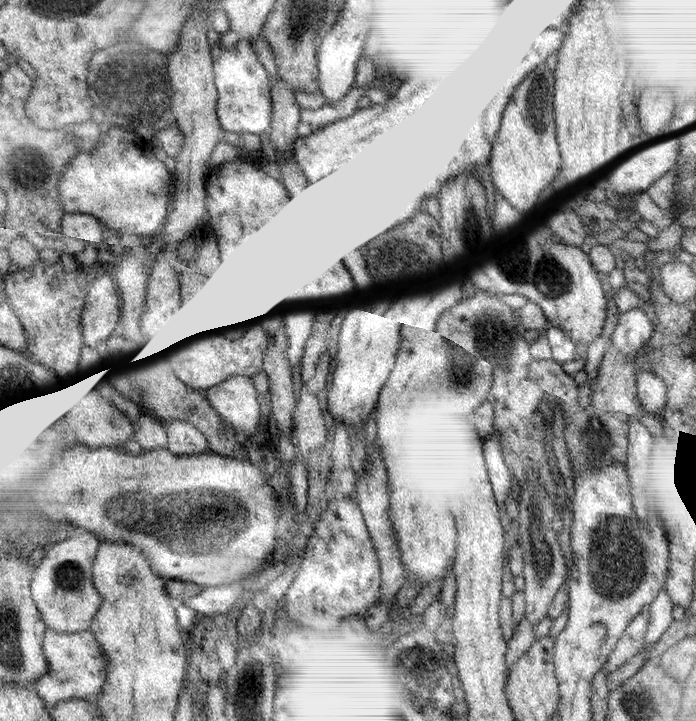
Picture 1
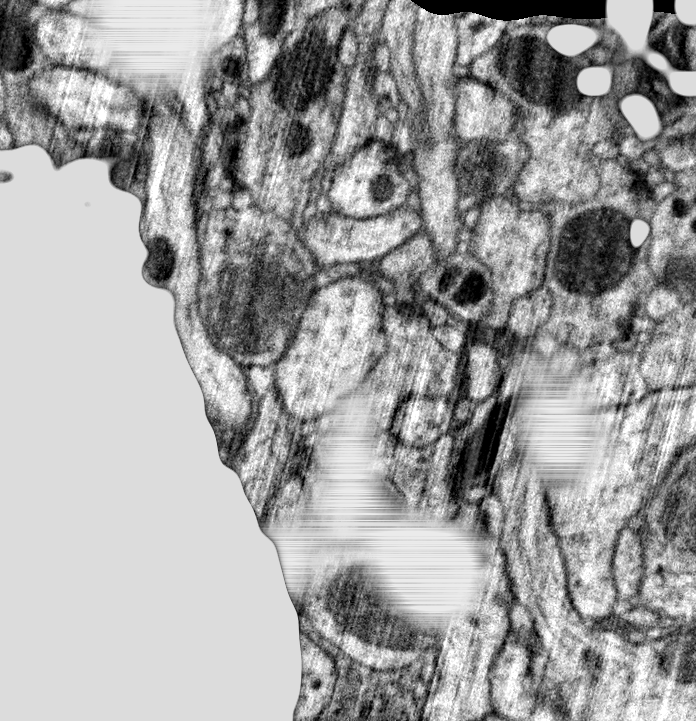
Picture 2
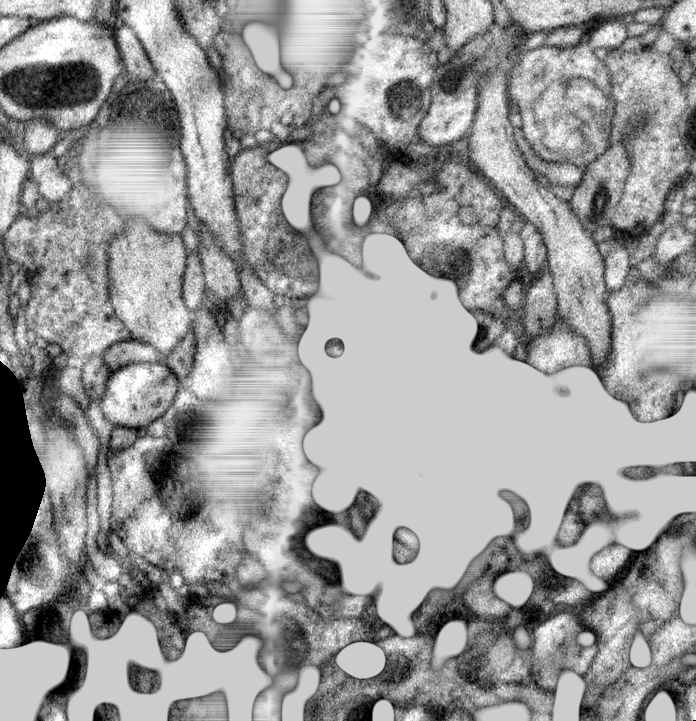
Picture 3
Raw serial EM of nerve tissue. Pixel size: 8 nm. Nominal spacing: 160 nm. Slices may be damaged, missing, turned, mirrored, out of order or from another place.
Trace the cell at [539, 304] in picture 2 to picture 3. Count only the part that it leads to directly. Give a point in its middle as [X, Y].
[566, 175]

